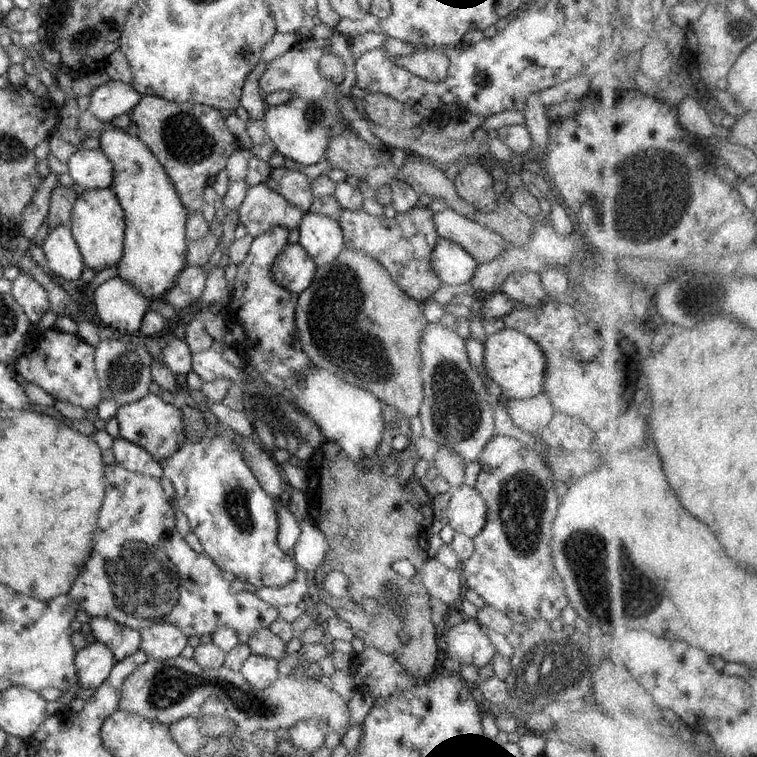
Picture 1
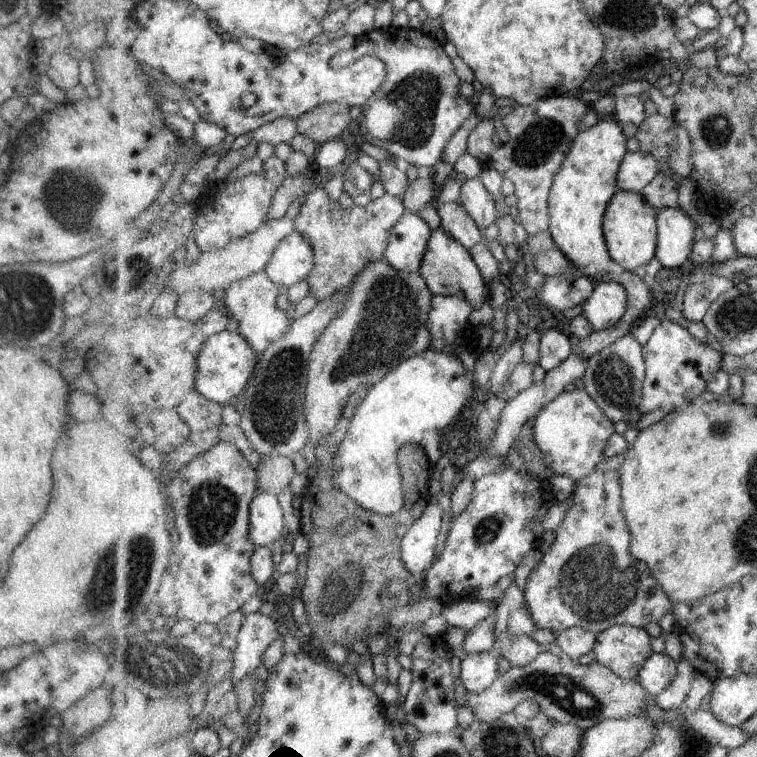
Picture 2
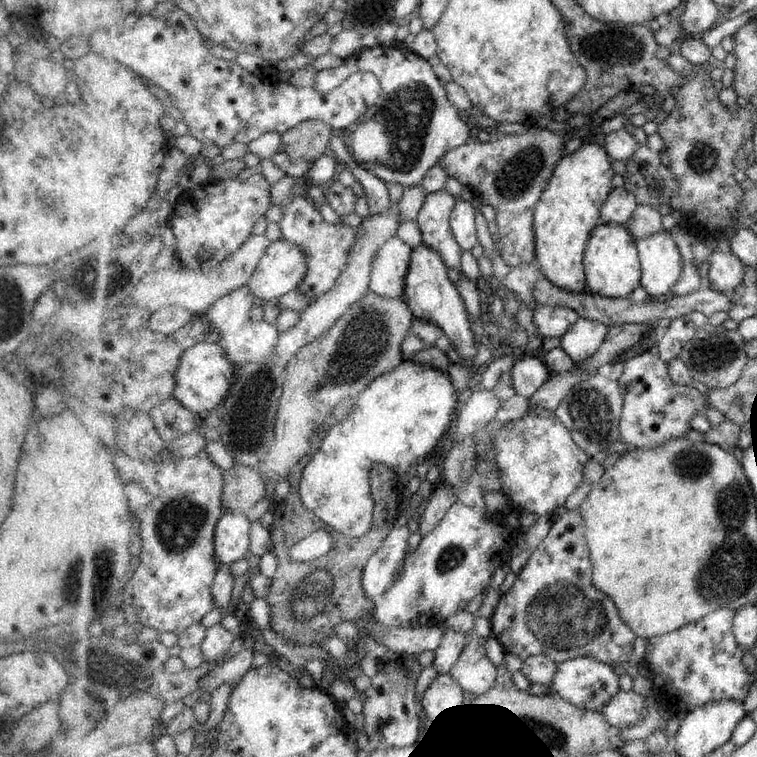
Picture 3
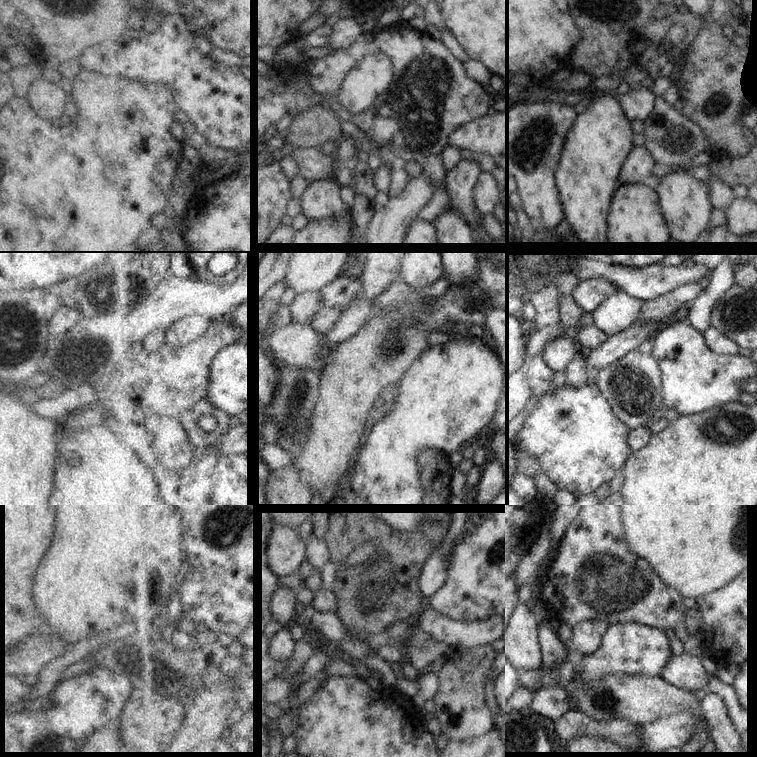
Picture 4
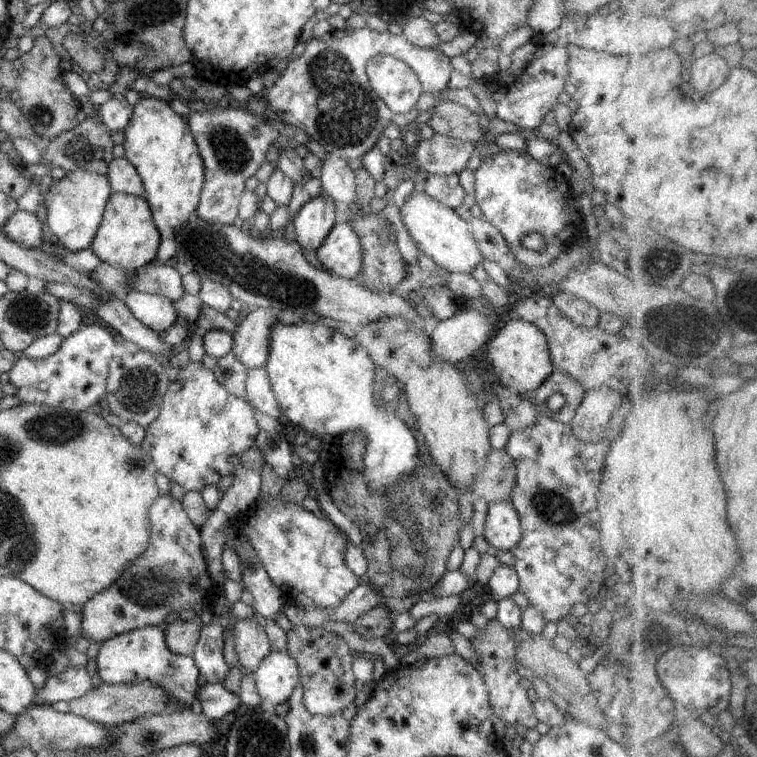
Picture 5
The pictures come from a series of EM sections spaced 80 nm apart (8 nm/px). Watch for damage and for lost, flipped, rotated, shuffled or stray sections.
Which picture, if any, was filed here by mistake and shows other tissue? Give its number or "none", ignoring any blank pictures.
none

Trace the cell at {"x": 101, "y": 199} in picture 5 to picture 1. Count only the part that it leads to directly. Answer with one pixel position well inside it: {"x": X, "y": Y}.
{"x": 61, "y": 251}

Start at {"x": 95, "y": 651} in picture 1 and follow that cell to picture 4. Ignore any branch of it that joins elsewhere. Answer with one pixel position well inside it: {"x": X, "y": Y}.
{"x": 684, "y": 672}

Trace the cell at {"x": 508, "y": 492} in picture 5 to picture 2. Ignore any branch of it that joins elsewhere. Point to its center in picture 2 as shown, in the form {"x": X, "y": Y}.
{"x": 274, "y": 473}

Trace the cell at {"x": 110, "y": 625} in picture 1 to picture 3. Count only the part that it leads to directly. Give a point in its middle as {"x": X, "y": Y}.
{"x": 586, "y": 685}

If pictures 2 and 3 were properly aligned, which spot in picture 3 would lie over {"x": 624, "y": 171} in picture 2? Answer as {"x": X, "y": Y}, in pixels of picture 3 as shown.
{"x": 608, "y": 203}

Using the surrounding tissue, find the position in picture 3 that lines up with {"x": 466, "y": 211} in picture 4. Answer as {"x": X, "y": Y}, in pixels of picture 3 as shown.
{"x": 441, "y": 237}

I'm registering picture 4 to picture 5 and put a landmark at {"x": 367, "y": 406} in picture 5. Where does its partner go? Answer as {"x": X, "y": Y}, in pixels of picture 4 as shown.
{"x": 407, "y": 417}

